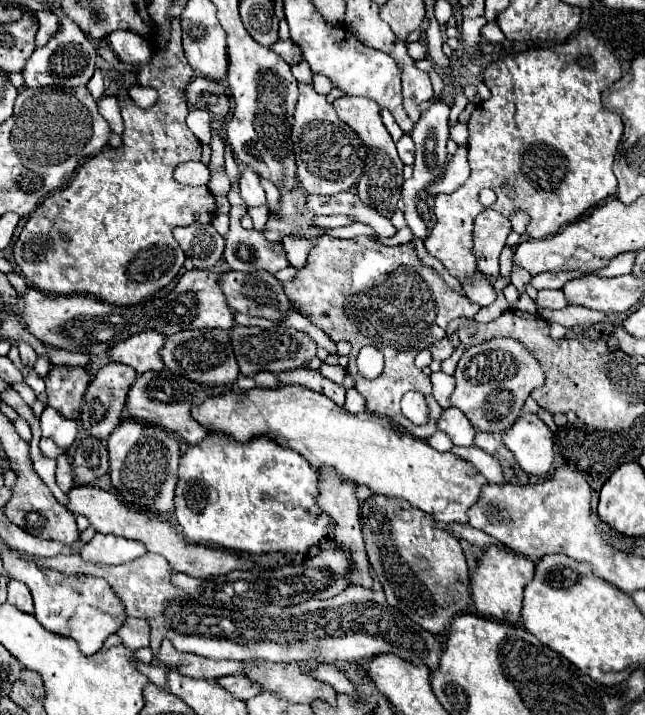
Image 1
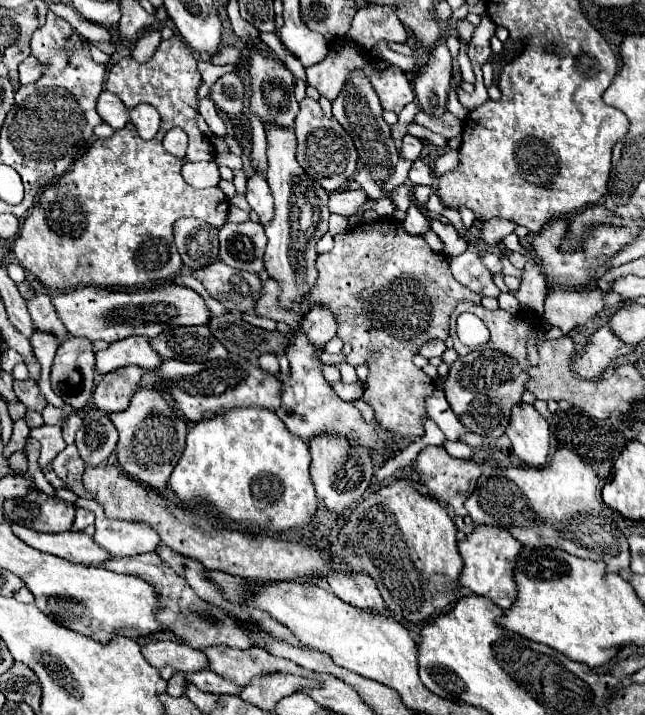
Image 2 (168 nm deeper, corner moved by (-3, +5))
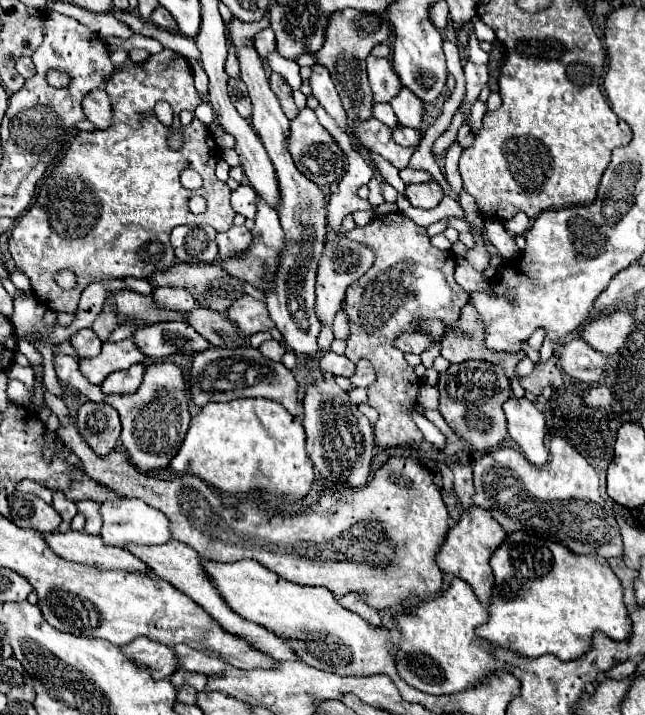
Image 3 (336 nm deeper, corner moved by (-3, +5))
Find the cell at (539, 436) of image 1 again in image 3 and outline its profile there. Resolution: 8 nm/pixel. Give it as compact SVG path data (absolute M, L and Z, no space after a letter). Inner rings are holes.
M509 397L503 403L507 429L511 439L519 445L521 453L537 467L547 463L549 451L545 449L545 417L527 397Z

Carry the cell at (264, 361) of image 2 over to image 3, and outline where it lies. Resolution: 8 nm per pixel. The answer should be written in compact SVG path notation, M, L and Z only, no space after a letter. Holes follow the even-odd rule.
M267 341L267 343L263 343L261 347L259 347L259 351L265 355L265 357L271 357L271 359L275 359L275 361L279 361L281 357L283 357L283 353L287 351L287 347L283 345L283 343L279 343L279 341Z

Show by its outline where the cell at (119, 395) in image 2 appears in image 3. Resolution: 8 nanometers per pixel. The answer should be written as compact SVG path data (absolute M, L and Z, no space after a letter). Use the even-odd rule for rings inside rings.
M143 363L131 365L125 371L115 371L115 373L107 375L107 379L103 381L101 389L103 389L105 395L109 395L109 393L133 393L141 385L143 373L145 373Z

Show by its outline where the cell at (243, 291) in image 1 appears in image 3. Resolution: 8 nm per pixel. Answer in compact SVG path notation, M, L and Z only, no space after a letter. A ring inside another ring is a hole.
M177 263L167 271L155 273L151 277L151 285L189 289L203 307L219 313L225 313L225 309L229 309L233 299L239 299L243 295L241 291L243 283L239 279L233 279L213 263L211 265Z

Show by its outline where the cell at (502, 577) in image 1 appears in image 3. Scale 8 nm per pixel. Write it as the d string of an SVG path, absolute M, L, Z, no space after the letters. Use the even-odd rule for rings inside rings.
M471 507L461 515L461 519L447 531L447 537L437 553L437 565L443 573L453 573L455 577L467 581L483 607L489 605L491 585L493 585L493 571L489 567L489 555L503 543L505 531L503 527L491 517L489 511L481 507Z

